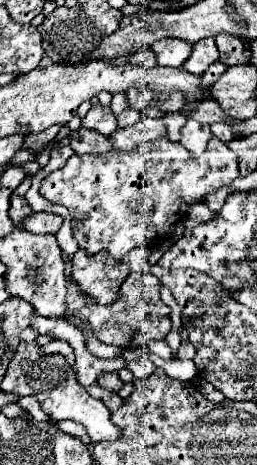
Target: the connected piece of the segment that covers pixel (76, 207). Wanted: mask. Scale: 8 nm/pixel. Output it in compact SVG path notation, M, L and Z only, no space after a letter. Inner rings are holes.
M163 137L151 143L145 143L129 153L113 151L109 157L81 157L73 155L63 169L53 171L41 183L41 195L57 205L69 209L73 219L73 235L79 243L79 249L85 249L89 255L99 251L109 251L113 259L123 259L123 255L135 247L157 247L165 241L169 231L175 223L183 219L191 205L199 203L207 193L217 191L229 185L235 177L239 177L237 157L229 151L227 143L213 137L205 149L205 153L198 158L184 157L184 147L180 143L172 142Z

